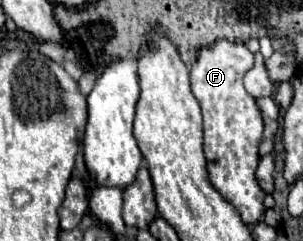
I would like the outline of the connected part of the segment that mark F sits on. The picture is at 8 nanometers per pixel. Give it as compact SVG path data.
M217 41L209 49L201 49L197 63L191 69L191 89L201 105L203 133L205 133L205 157L209 179L215 189L239 211L245 225L255 225L263 213L265 193L255 181L255 169L259 163L259 139L263 133L263 121L257 111L255 99L243 87L243 73L251 69L253 53L245 45L229 41Z

